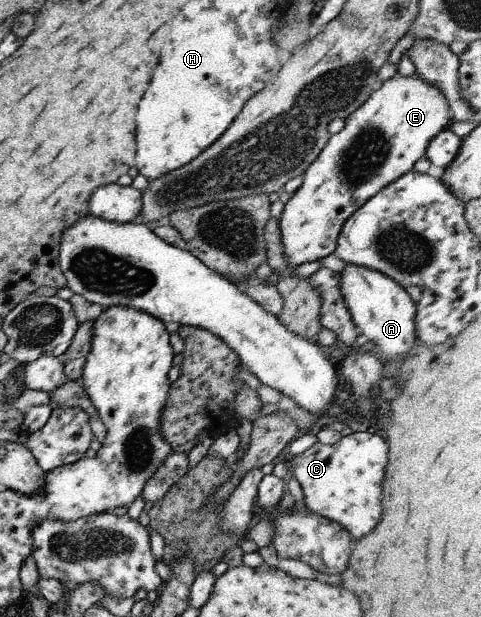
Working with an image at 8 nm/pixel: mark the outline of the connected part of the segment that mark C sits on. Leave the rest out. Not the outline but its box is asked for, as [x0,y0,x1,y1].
[287,432,388,539]

